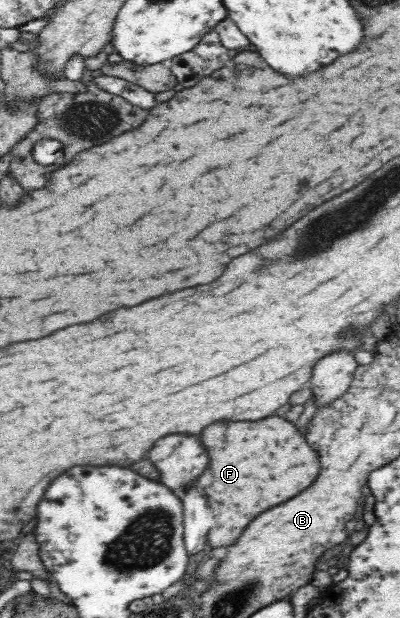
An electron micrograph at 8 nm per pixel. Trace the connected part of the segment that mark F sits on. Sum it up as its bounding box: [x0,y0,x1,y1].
[197,417,319,547]

